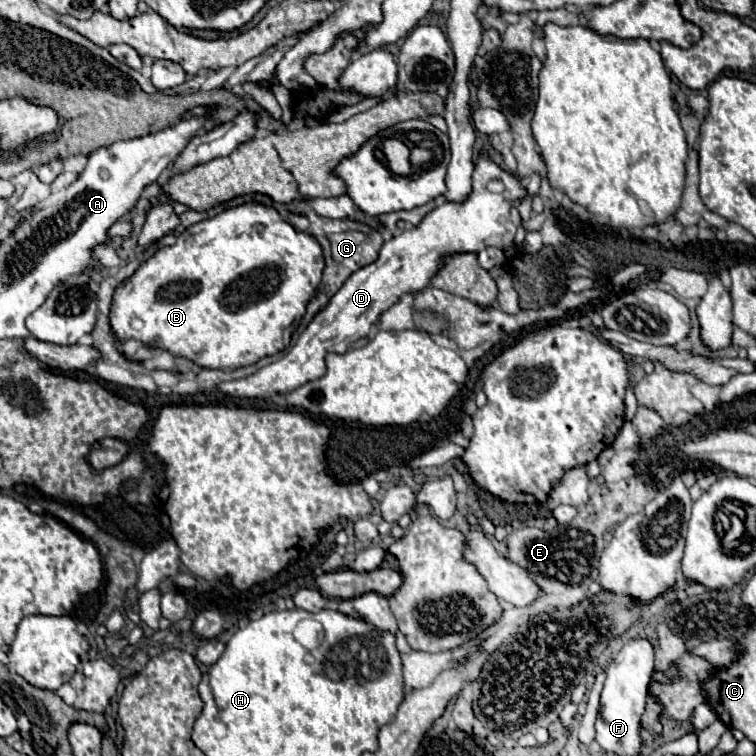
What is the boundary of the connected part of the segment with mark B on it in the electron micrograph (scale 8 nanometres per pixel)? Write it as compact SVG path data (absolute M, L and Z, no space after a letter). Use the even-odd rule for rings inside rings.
M256 202L242 204L242 206L236 206L236 208L228 208L228 210L220 212L214 218L202 220L202 222L186 228L178 236L174 246L160 248L130 278L126 278L114 290L114 298L112 298L112 304L110 304L110 328L112 328L112 332L114 332L114 336L116 336L116 340L120 344L126 342L126 340L136 338L148 348L164 348L172 356L188 358L188 360L192 360L194 364L198 364L202 368L210 368L210 370L244 368L244 366L256 364L264 356L278 354L280 350L284 350L290 344L290 338L292 338L292 332L296 328L296 322L302 318L302 312L306 312L306 300L310 300L310 296L314 296L314 288L318 288L318 280L322 278L322 268L324 268L322 248L314 240L314 236L310 236L306 232L298 232L274 208L268 208L268 206L256 204Z

